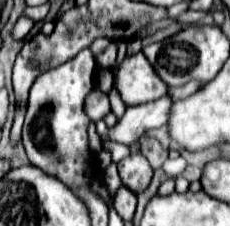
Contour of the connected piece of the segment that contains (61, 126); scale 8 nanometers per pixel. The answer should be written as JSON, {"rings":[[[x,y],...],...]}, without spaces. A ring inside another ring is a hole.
{"rings":[[[85,49],[85,51],[81,51],[77,57],[73,57],[73,59],[69,59],[67,63],[63,63],[63,65],[59,65],[59,67],[53,67],[53,69],[49,69],[49,71],[45,71],[35,83],[33,83],[33,87],[31,87],[31,95],[29,95],[29,103],[27,103],[27,115],[25,115],[25,125],[23,125],[23,145],[25,145],[25,151],[27,151],[27,157],[29,157],[29,161],[31,161],[31,165],[35,165],[35,167],[39,167],[41,171],[45,171],[45,173],[49,173],[49,175],[55,175],[57,179],[61,179],[65,185],[69,185],[69,187],[82,187],[90,179],[90,174],[86,173],[86,167],[89,164],[94,163],[94,174],[95,174],[95,162],[93,161],[93,154],[89,151],[89,143],[87,143],[87,129],[89,129],[89,123],[91,123],[91,119],[87,117],[87,113],[85,113],[85,99],[87,99],[87,95],[93,91],[93,87],[95,87],[95,71],[97,71],[97,61],[95,61],[95,57],[93,57],[93,53],[89,51],[89,49]],[[57,155],[63,155],[63,159],[59,161],[57,159]]]}

